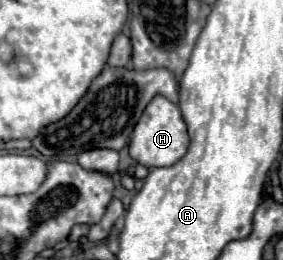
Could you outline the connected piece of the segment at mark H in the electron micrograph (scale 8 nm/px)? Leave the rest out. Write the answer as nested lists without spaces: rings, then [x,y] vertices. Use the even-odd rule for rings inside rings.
[[[156,95],[156,99],[152,99],[152,103],[144,109],[140,123],[136,123],[136,127],[132,131],[130,157],[148,169],[174,165],[176,161],[180,161],[184,157],[188,143],[190,143],[190,139],[188,139],[188,131],[186,131],[186,123],[182,119],[180,107],[176,103],[172,103],[170,99]]]

